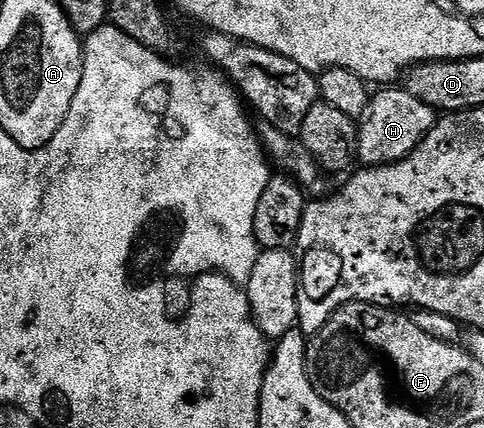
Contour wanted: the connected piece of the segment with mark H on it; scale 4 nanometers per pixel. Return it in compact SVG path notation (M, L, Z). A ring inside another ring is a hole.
M384 86L377 92L380 93L369 99L368 109L359 121L356 134L356 156L364 159L363 163L368 166L405 160L424 141L438 119L436 109L418 102L418 98L414 98L414 94L407 92L403 86Z

